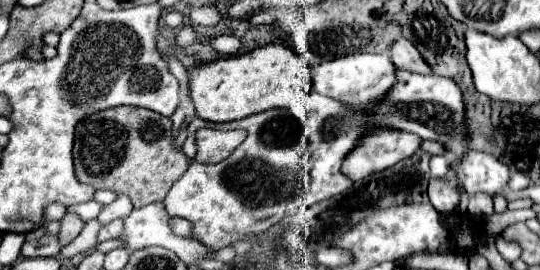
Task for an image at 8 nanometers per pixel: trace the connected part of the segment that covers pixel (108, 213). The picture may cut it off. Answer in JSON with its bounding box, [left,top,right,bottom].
[97,194,133,226]

